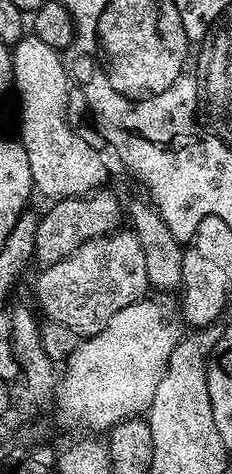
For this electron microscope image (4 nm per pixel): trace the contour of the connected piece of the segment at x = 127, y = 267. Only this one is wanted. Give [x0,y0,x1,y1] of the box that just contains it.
[35,227,149,335]

